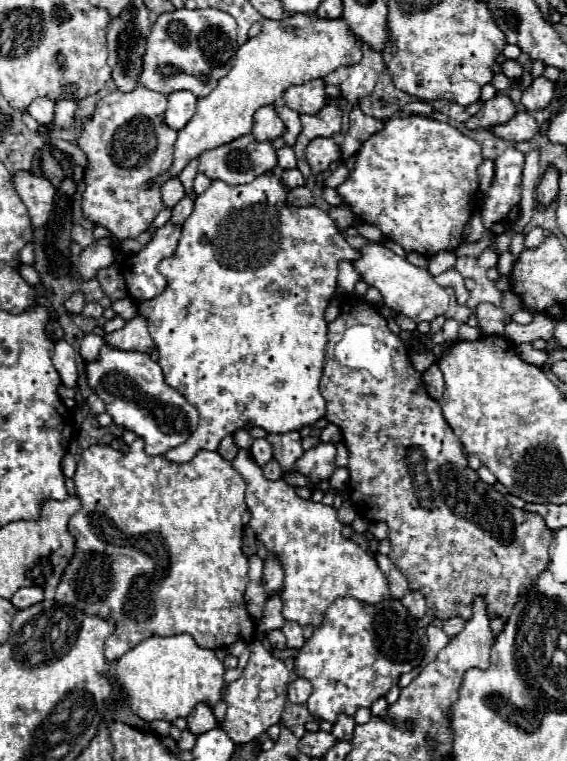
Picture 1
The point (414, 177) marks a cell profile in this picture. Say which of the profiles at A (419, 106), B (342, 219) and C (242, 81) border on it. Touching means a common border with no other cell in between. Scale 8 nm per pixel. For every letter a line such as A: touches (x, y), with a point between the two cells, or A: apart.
A: touches (414, 114)
B: touches (351, 210)
C: apart

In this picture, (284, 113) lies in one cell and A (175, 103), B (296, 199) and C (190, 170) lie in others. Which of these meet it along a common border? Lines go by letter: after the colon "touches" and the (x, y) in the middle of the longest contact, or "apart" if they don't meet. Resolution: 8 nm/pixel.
A: apart
B: apart
C: apart

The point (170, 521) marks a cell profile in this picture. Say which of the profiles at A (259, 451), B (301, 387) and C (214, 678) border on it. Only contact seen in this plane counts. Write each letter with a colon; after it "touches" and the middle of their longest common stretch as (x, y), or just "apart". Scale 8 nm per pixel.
A: apart
B: touches (190, 458)
C: touches (191, 636)

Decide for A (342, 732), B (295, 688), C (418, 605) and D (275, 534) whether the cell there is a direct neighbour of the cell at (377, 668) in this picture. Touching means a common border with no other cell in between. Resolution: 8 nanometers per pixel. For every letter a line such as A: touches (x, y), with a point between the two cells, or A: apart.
A: touches (345, 714)
B: touches (311, 686)
C: touches (408, 611)
D: touches (353, 598)

